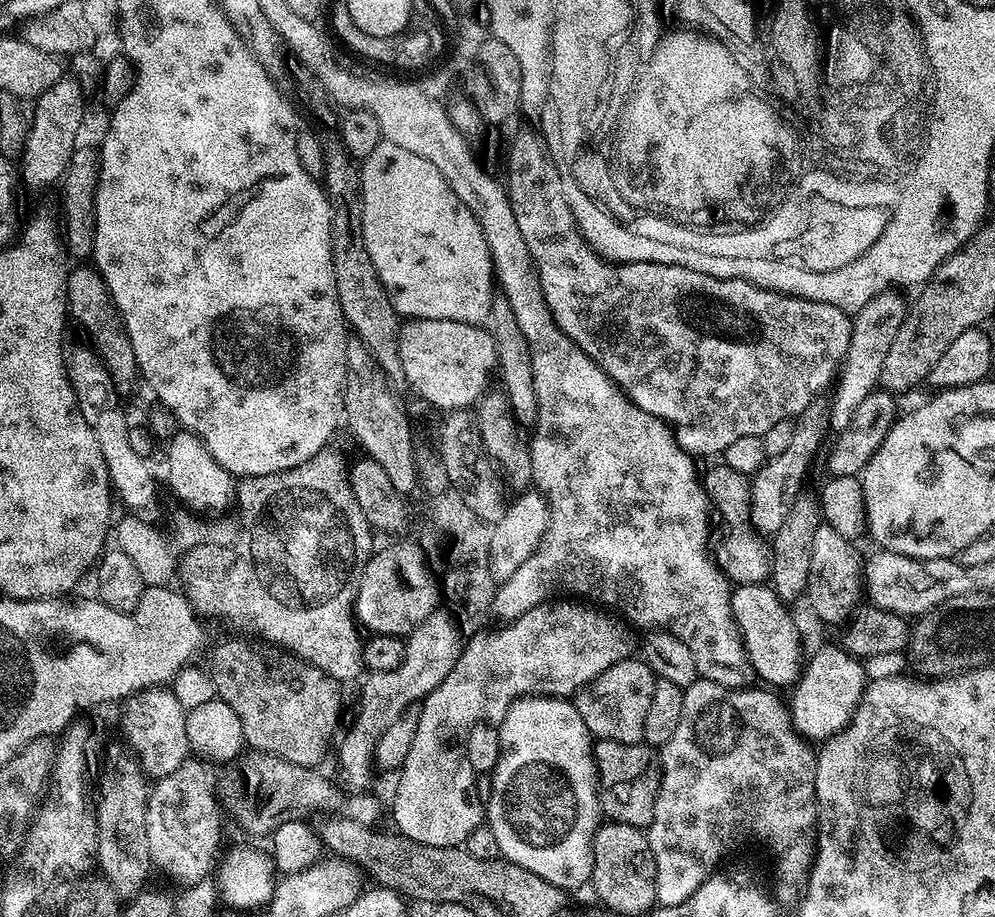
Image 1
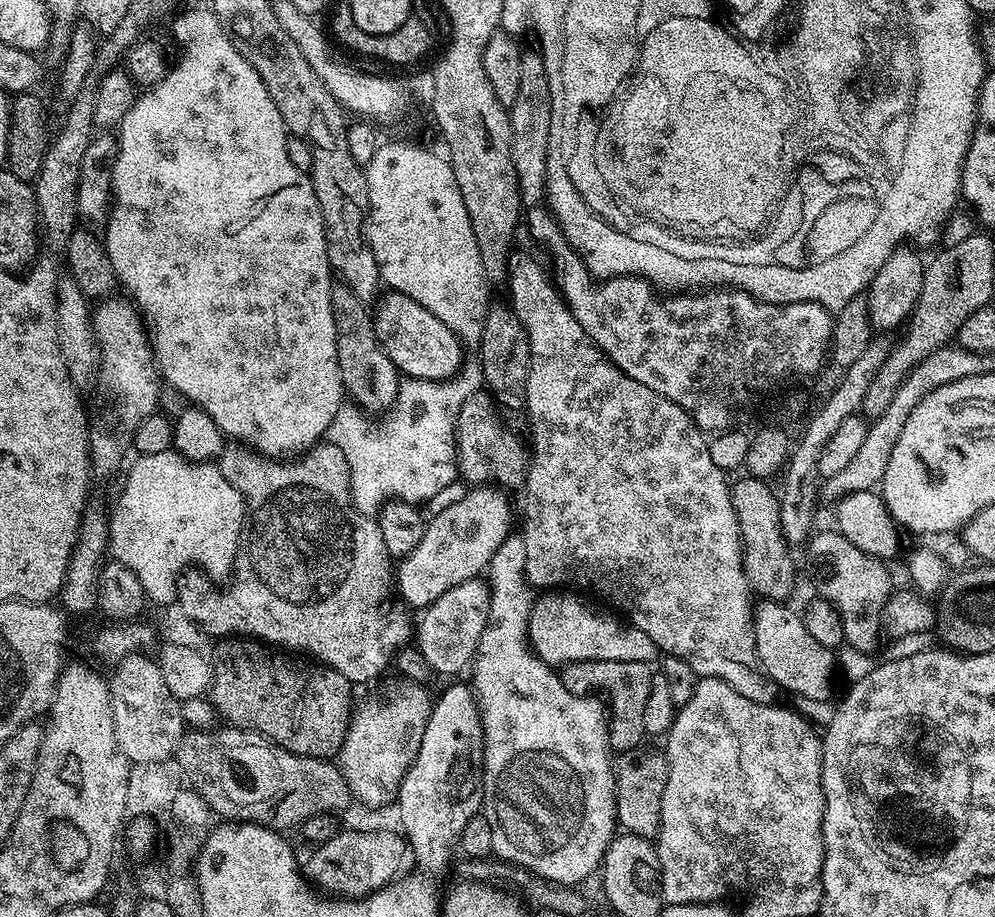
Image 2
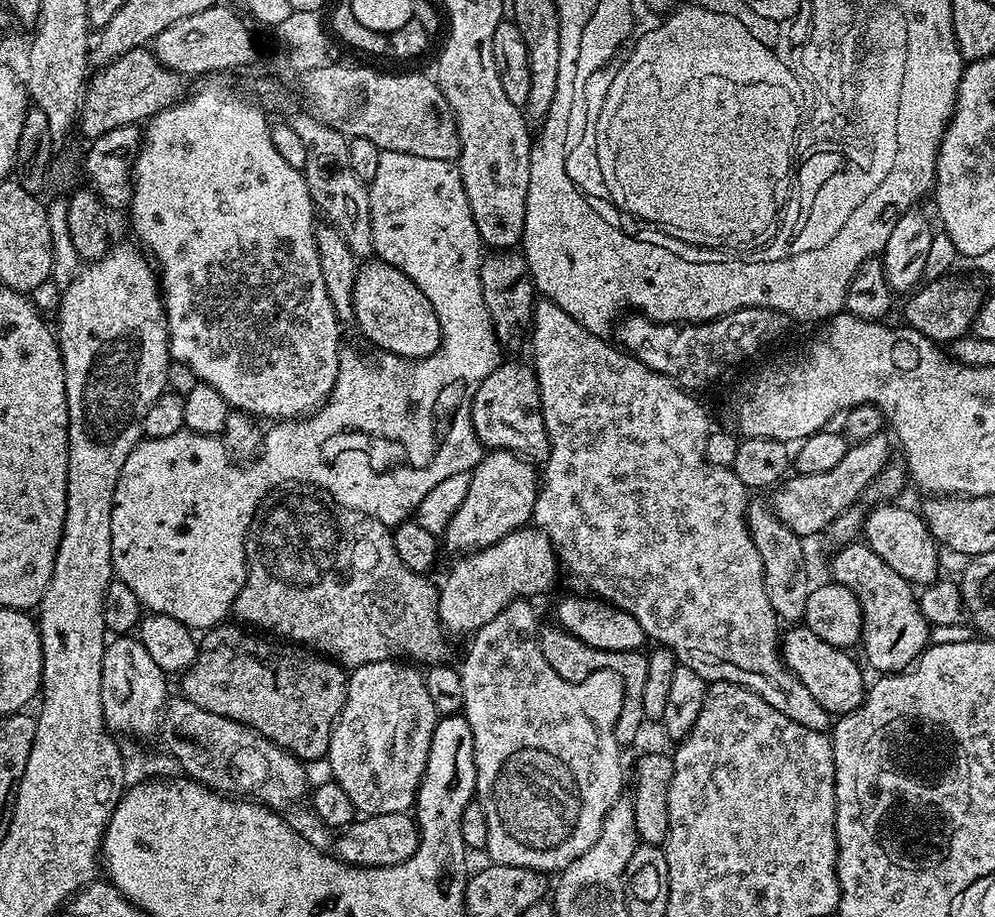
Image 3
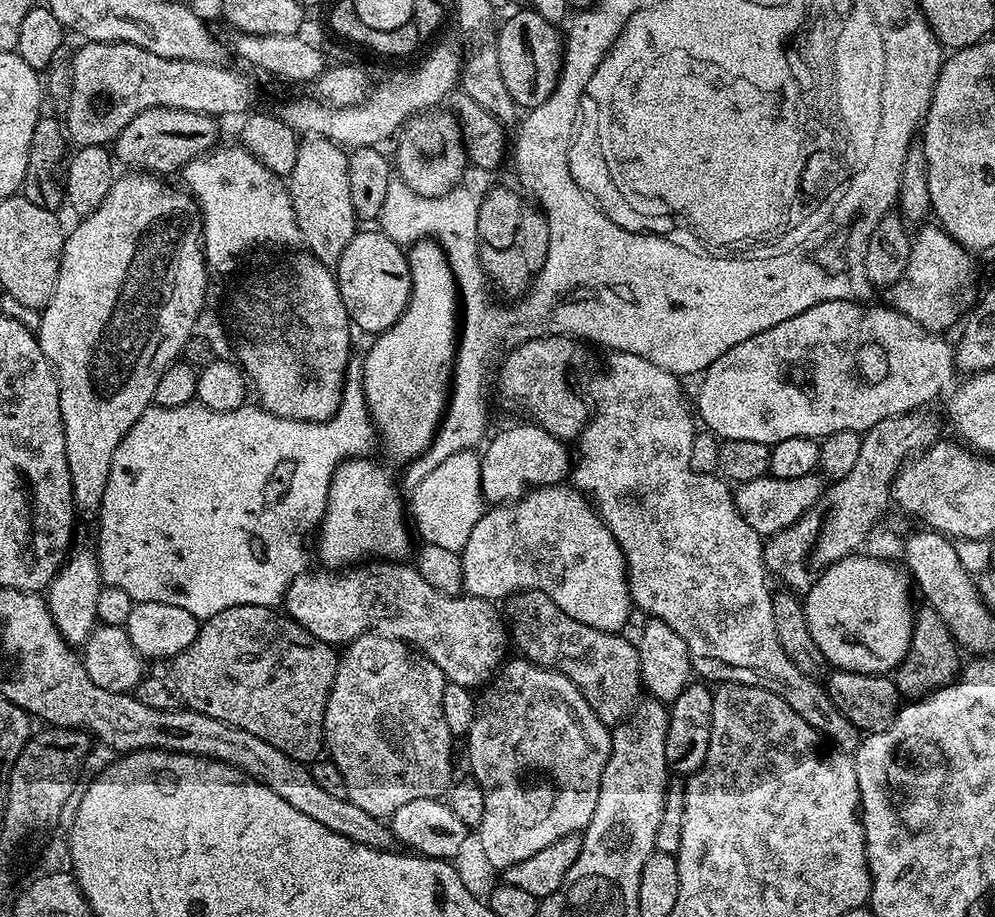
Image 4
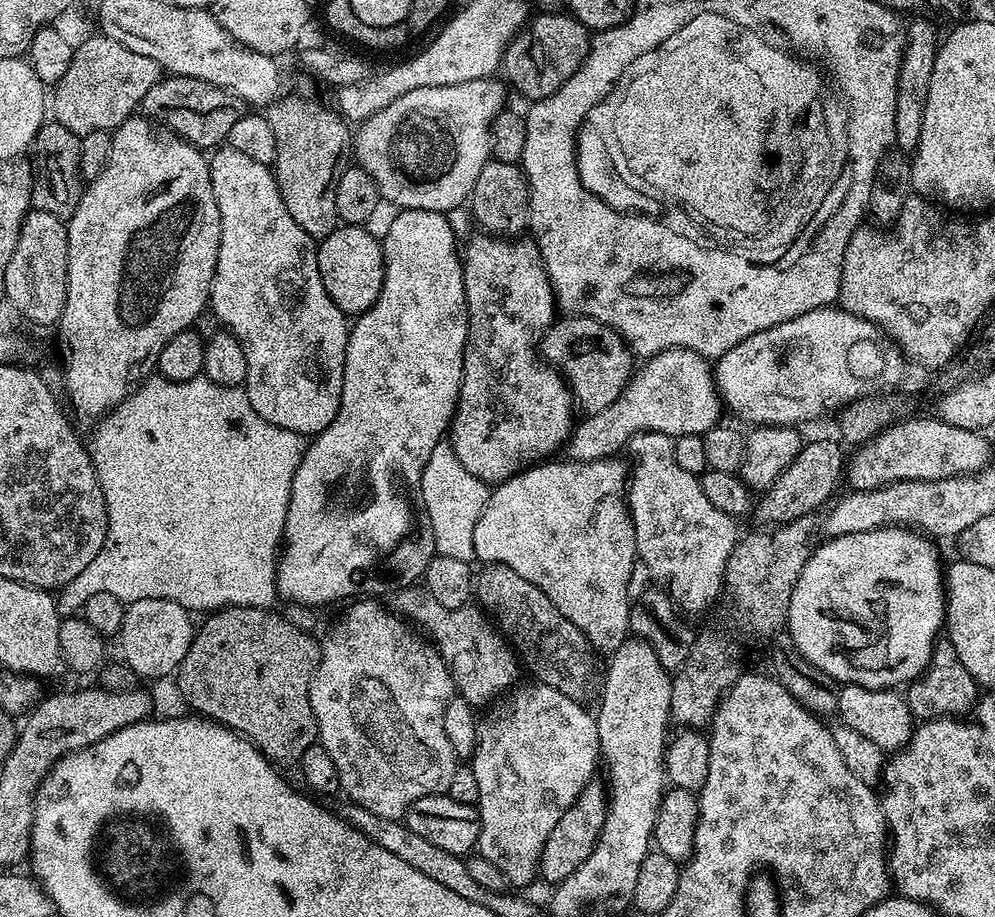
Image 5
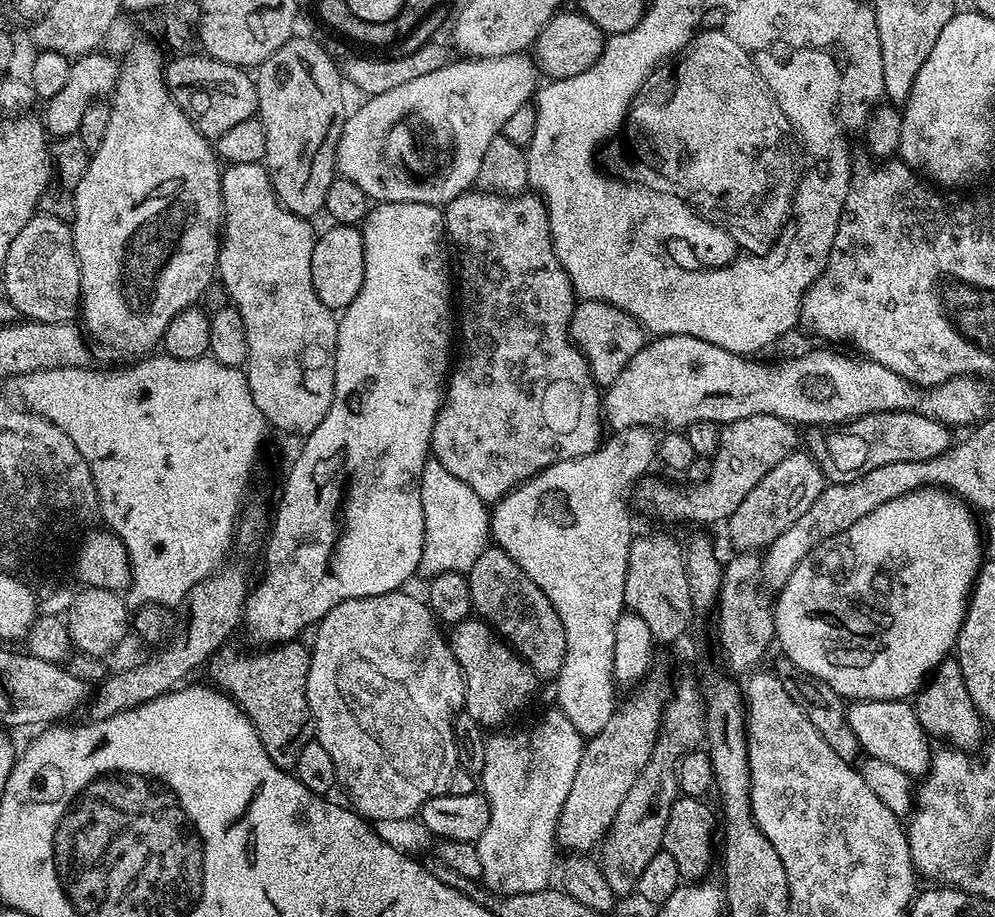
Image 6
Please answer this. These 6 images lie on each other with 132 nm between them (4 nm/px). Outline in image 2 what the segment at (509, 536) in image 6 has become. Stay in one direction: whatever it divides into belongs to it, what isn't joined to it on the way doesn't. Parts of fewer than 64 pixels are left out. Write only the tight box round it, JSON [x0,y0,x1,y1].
[414,578,489,676]

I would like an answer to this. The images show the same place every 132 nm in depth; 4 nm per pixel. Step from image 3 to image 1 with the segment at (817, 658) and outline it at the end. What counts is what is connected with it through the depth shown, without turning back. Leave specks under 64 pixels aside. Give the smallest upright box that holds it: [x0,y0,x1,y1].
[732,583,802,690]

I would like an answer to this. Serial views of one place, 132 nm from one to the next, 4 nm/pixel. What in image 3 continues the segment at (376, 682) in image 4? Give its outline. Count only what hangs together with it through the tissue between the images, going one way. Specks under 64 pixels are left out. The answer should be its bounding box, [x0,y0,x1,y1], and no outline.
[326,660,437,814]

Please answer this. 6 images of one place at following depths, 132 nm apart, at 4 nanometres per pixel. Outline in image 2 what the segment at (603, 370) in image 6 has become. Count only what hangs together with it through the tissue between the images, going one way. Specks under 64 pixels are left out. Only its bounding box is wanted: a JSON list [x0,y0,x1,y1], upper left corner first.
[456,390,529,490]

